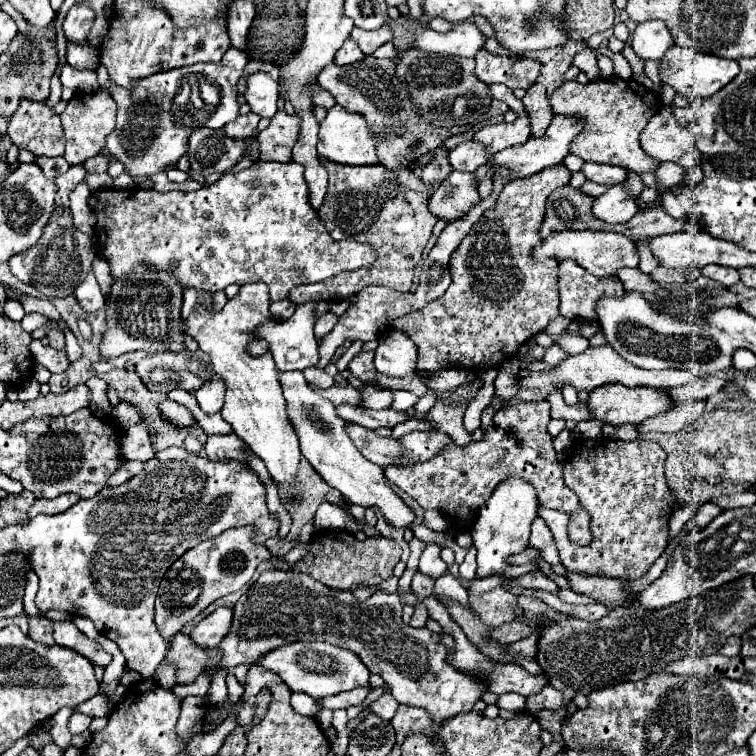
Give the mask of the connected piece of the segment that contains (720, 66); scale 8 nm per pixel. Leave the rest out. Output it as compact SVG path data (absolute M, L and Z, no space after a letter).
M672 46L660 62L660 80L664 84L670 84L678 94L686 98L708 98L714 92L718 92L722 86L726 86L730 80L734 80L738 72L740 72L740 66L734 60L710 56L710 54L696 52L692 48L680 48L680 46Z

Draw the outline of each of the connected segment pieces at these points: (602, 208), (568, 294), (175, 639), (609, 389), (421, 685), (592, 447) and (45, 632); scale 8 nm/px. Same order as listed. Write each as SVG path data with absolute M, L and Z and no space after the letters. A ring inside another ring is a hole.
M614 184L610 186L602 196L594 200L592 214L608 224L620 224L628 222L638 210L636 198L630 196L628 188L624 184Z
M574 260L560 262L560 314L570 320L598 320L596 304L602 296L622 296L616 276L596 278Z
M178 632L170 638L164 660L174 664L176 686L180 686L180 684L192 684L198 678L198 668L202 668L206 660L214 660L214 652L206 656L206 650L194 648L194 644L186 640L186 634Z
M606 384L590 392L586 402L594 420L610 426L642 424L644 420L670 410L670 402L662 396L662 388L626 388L620 384Z
M264 570L256 584L240 596L234 606L230 630L216 646L220 664L206 668L204 674L212 680L220 670L252 664L262 652L296 640L320 640L360 656L372 674L384 678L400 704L420 706L430 714L436 736L446 720L470 712L486 690L444 664L444 646L438 634L402 622L402 604L396 594L374 592L368 600L358 602L350 592L328 588L308 574L282 570Z
M576 440L572 456L564 462L564 482L580 498L580 506L590 514L592 542L588 546L578 546L568 538L570 514L546 508L538 512L554 536L562 564L570 572L638 580L650 570L666 548L668 524L662 516L670 512L674 500L670 492L666 492L664 462L666 452L650 440Z
M40 616L38 620L32 620L30 622L30 630L28 630L28 636L34 640L34 642L40 642L44 646L54 646L54 638L50 636L50 620Z

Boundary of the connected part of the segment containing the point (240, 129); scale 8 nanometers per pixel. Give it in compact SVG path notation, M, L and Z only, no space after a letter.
M250 112L248 116L238 116L234 122L224 126L224 134L230 138L248 138L256 134L256 126L260 122L260 116Z

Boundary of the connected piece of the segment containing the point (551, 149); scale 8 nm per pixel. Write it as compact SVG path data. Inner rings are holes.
M554 114L554 120L550 122L544 138L530 138L526 144L518 144L518 146L512 146L512 148L506 148L502 152L498 152L486 166L476 170L476 180L482 180L482 176L486 174L488 166L510 168L514 172L514 178L526 178L526 176L532 176L536 172L540 172L542 168L550 168L550 166L560 164L562 158L568 154L574 136L578 136L578 132L582 132L582 126L584 126L584 122L578 116Z

